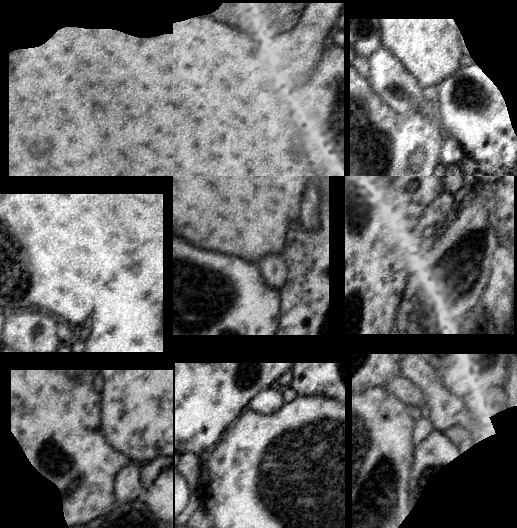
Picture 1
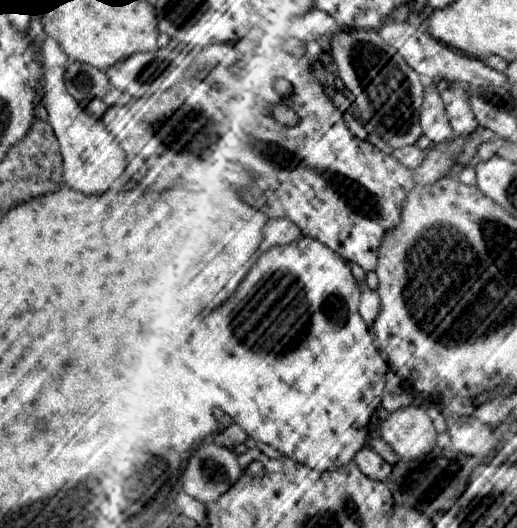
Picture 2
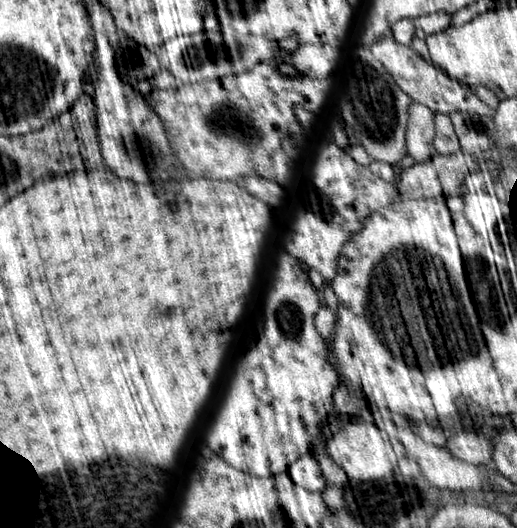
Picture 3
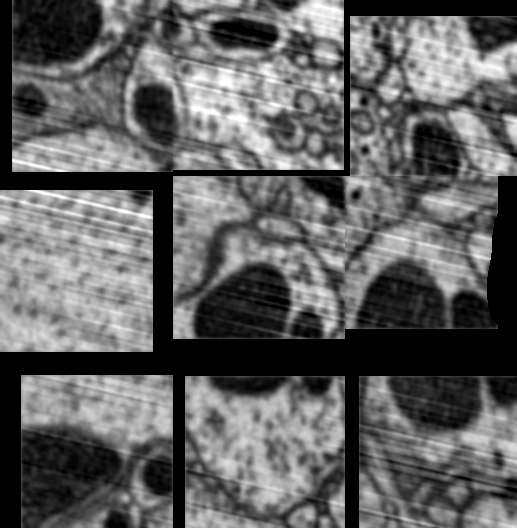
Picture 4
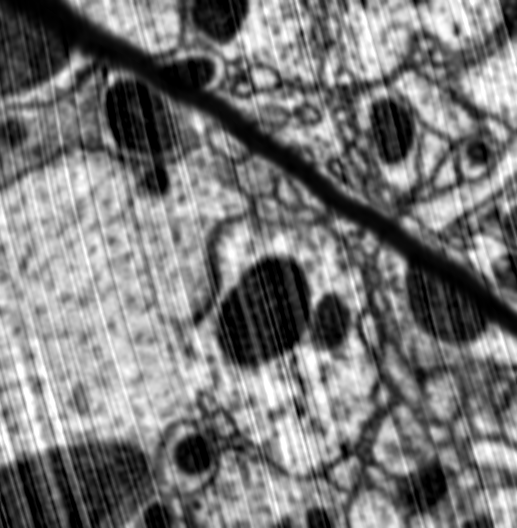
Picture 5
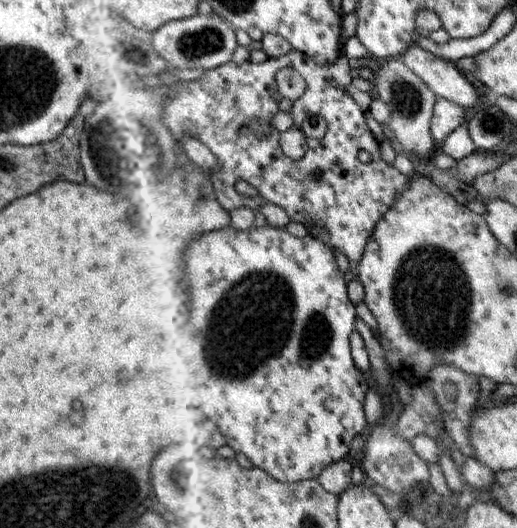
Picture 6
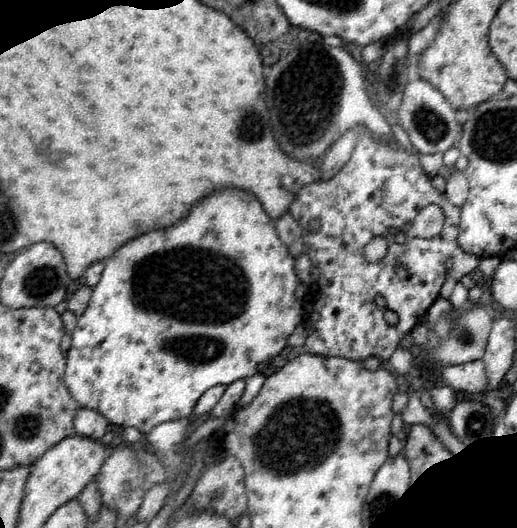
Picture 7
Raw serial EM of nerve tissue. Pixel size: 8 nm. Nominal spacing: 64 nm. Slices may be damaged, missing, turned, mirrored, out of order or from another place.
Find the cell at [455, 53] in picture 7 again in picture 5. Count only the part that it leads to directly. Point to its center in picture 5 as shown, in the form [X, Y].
[127, 31]

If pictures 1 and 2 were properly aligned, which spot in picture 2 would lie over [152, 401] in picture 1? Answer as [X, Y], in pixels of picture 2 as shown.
[312, 409]

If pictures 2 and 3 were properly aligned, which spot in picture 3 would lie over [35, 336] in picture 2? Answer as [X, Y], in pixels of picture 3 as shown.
[49, 305]

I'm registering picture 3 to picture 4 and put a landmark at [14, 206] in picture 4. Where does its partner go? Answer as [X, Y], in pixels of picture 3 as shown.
[38, 246]

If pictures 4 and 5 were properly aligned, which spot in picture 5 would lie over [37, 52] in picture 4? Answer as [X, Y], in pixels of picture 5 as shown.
[7, 79]

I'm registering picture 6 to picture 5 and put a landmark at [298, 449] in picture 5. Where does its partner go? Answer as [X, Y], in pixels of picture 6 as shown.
[288, 454]

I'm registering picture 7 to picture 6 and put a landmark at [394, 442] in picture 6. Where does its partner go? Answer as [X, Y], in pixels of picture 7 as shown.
[146, 465]

